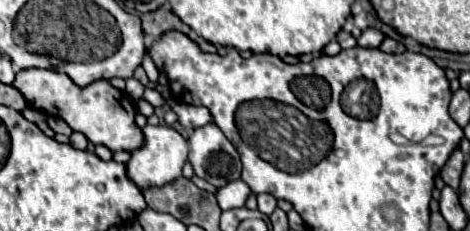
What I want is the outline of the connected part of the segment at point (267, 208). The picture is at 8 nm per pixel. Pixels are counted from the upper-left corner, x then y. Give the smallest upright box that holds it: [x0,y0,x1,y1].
[257,193,277,215]

